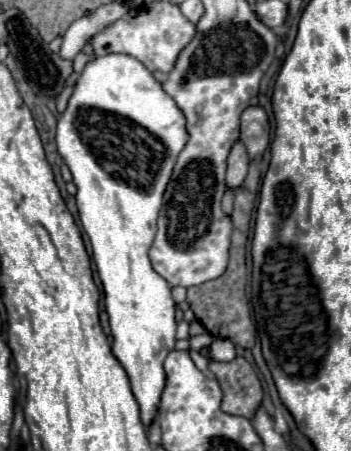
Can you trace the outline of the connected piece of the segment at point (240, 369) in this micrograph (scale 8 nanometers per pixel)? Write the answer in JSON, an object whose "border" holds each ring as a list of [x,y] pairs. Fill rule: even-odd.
{"border":[[[235,357],[231,363],[209,363],[209,371],[217,377],[223,389],[221,409],[229,415],[243,415],[253,419],[261,407],[263,387],[243,357]]]}

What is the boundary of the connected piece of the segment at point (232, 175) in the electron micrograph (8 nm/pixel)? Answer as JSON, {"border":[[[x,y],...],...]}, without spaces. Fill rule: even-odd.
{"border":[[[237,141],[235,147],[231,149],[227,163],[229,163],[229,167],[227,167],[227,187],[237,189],[237,187],[243,185],[243,181],[247,177],[247,169],[249,169],[249,157],[247,157],[241,141]]]}

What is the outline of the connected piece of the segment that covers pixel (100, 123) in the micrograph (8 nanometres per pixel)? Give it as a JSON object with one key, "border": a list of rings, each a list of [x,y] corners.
{"border":[[[109,53],[93,57],[73,87],[65,113],[57,121],[57,151],[65,159],[77,185],[79,219],[89,235],[93,259],[105,291],[105,311],[113,335],[113,355],[129,375],[133,395],[141,409],[141,421],[149,427],[159,415],[159,403],[165,389],[163,361],[175,349],[175,303],[169,283],[155,273],[149,261],[149,247],[157,231],[157,215],[163,205],[163,191],[169,183],[175,159],[187,143],[185,119],[175,101],[161,89],[159,81],[143,63],[131,55]]]}

